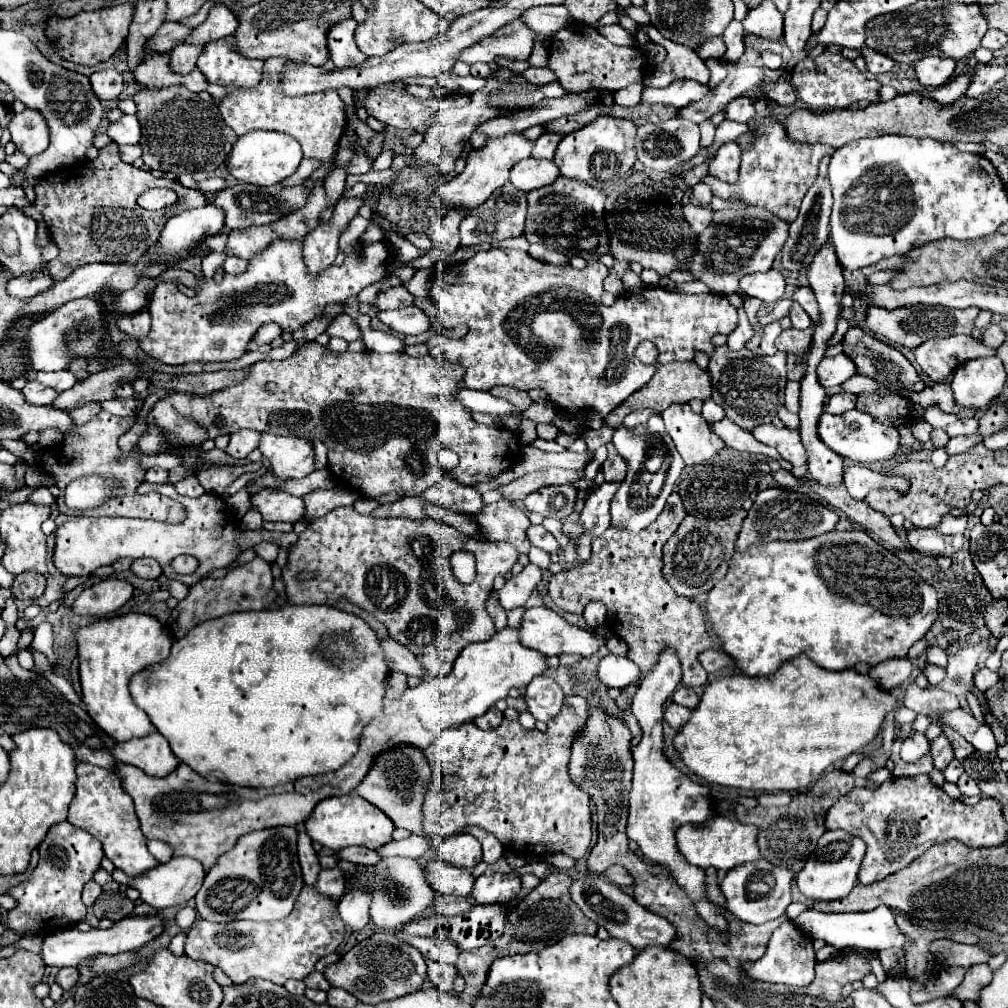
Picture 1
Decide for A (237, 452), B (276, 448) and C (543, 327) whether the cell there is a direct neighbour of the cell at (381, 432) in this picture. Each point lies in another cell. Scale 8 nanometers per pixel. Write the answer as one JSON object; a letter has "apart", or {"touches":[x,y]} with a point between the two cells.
{"A":{"touches":[246,428]},"B":{"touches":[288,434]},"C":{"touches":[452,362]}}

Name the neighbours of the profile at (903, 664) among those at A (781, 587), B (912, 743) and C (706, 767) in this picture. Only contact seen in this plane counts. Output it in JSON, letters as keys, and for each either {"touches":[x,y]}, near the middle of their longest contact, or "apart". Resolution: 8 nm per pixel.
{"A":{"touches":[889,658]},"B":"apart","C":{"touches":[879,683]}}

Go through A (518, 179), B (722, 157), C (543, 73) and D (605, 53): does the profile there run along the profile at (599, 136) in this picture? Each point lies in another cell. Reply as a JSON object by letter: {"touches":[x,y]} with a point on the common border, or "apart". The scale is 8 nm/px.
{"A":{"touches":[557,167]},"B":"apart","C":"apart","D":"apart"}

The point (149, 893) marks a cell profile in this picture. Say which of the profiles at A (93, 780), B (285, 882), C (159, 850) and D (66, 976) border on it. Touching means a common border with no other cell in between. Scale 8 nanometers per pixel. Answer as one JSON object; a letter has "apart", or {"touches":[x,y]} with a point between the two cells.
{"A":{"touches":[136,875]},"B":{"touches":[200,885]},"C":{"touches":[168,861]},"D":"apart"}

